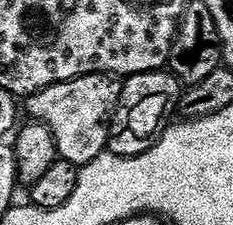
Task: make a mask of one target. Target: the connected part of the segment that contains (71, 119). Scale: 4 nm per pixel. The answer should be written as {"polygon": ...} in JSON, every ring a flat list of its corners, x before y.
{"polygon":[[88,74,75,80,51,84,39,92,28,95,28,117,51,128,55,136,60,161,78,168,86,166,101,154,109,144,109,124,117,111,122,79,111,74]]}

